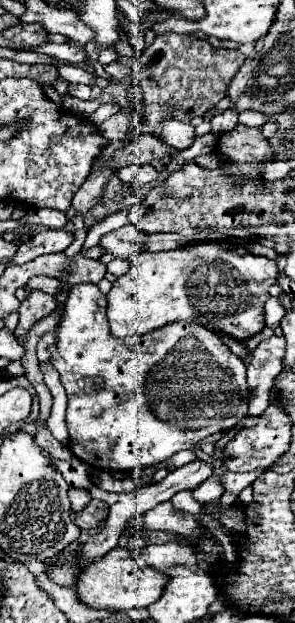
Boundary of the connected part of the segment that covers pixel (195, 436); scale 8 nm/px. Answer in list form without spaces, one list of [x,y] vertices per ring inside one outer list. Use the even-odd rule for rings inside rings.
[[[76,284],[72,286],[72,292],[68,296],[68,302],[64,304],[64,316],[60,320],[62,324],[58,326],[58,348],[52,356],[52,364],[60,374],[62,386],[68,394],[68,408],[66,408],[66,426],[70,432],[70,450],[74,456],[80,460],[100,466],[106,470],[132,470],[138,466],[154,466],[160,464],[168,458],[172,458],[180,450],[188,450],[196,446],[200,440],[204,440],[210,434],[222,432],[232,428],[242,416],[246,416],[248,410],[248,386],[246,386],[246,364],[230,352],[230,348],[220,340],[218,334],[206,330],[204,326],[198,326],[194,322],[174,322],[168,326],[162,326],[146,336],[134,336],[134,338],[112,338],[108,330],[108,320],[106,320],[106,296],[98,290],[96,284]]]

